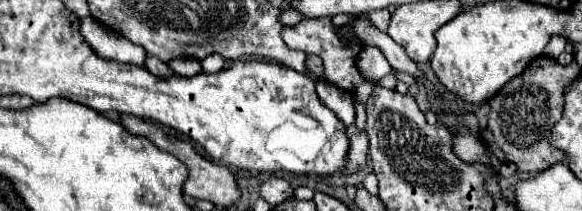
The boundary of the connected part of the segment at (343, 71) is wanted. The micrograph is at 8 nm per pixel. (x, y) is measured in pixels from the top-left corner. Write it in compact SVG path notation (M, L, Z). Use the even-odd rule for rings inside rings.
M304 19L294 27L284 27L282 29L282 39L286 41L286 45L290 49L304 51L306 55L318 55L324 63L324 79L328 83L334 83L342 91L352 93L364 81L358 67L356 67L356 57L358 57L362 45L354 37L348 39L348 45L342 43L342 39L338 37L338 29L340 27L332 25L332 19Z

